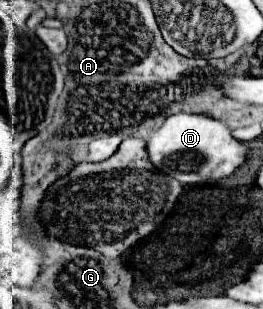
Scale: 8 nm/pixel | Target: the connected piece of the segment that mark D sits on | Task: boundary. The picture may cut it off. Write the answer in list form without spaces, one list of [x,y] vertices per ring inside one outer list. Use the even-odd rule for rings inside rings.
[[[178,113],[152,133],[146,141],[148,159],[162,173],[178,179],[182,185],[214,183],[232,175],[246,159],[246,145],[230,135],[230,129],[216,119],[204,115]]]

